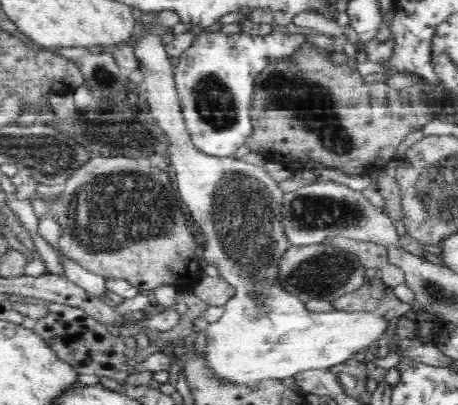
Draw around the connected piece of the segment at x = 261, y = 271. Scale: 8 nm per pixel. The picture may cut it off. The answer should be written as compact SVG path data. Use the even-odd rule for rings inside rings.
M157 27L146 31L145 37L141 39L134 48L135 56L139 61L139 72L143 73L142 83L144 84L148 95L148 105L151 114L157 121L157 124L161 126L161 128L168 134L170 140L172 140L169 163L173 166L173 168L175 168L177 194L179 195L179 199L185 202L188 206L193 222L195 222L197 226L200 226L203 231L205 238L204 242L207 244L207 246L203 246L203 248L206 247L206 249L204 249L204 258L218 269L220 272L219 276L223 277L229 285L232 285L236 289L237 292L234 298L229 300L228 304L225 304L225 312L223 316L221 316L217 322L211 323L206 329L206 349L208 350L209 362L212 362L213 370L216 371L218 376L228 377L229 380L235 380L239 384L251 384L251 382L263 380L263 378L281 378L288 382L288 379L293 376L293 374L297 374L297 372L337 367L339 364L343 364L347 362L347 360L353 359L354 354L367 351L371 344L375 344L375 342L379 343L379 340L381 340L381 336L383 336L384 333L390 333L392 331L393 322L391 320L387 320L373 312L364 311L332 309L330 312L310 312L309 310L306 310L304 304L297 298L290 296L287 292L285 292L285 290L281 289L279 284L276 286L275 274L277 274L279 258L281 254L292 245L289 241L287 241L287 239L285 239L285 235L281 233L281 223L279 223L279 210L282 210L282 208L279 207L279 204L281 204L281 198L284 192L279 189L277 181L274 181L263 168L251 166L251 164L247 164L247 162L243 162L243 160L237 159L235 156L211 156L195 148L193 141L191 141L191 137L189 137L189 133L185 130L185 123L181 116L181 107L177 106L178 97L177 92L174 91L173 66L171 65L170 56L165 52L165 47L161 44L161 29L161 27Z

